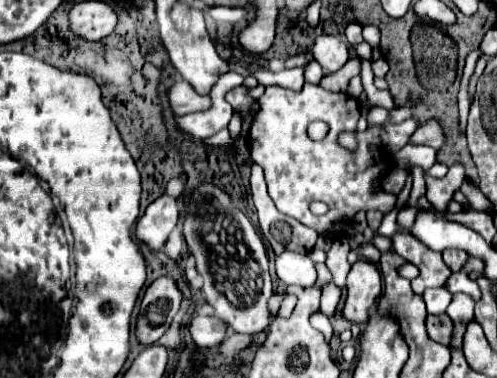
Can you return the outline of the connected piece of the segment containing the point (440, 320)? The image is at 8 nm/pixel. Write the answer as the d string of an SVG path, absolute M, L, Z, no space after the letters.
M428 315L426 329L434 341L448 345L448 337L452 333L452 321L446 315Z

